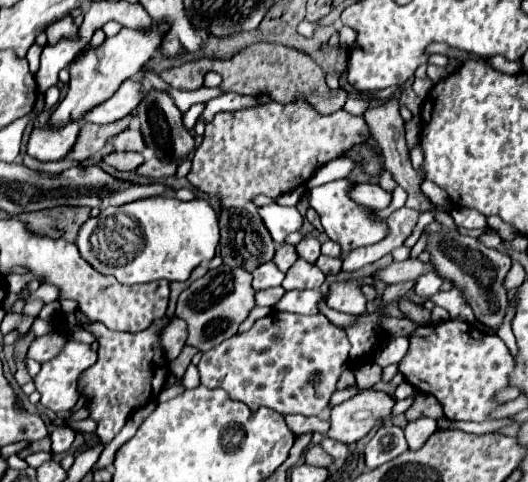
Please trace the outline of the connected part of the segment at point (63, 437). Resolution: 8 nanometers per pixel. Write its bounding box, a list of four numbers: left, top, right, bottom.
[51,426,75,454]

